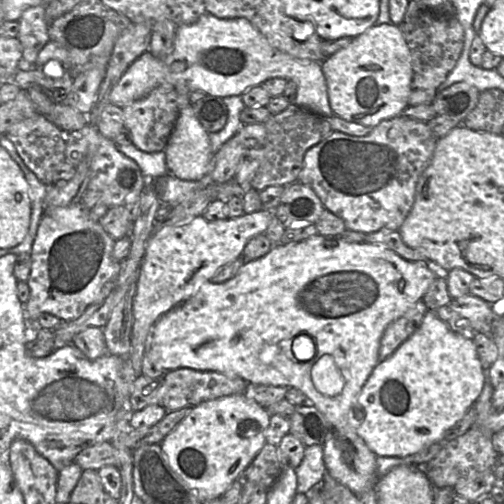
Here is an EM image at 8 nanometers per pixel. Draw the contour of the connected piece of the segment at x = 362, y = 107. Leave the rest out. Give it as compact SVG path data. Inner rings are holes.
M373 25L353 37L348 46L326 57L321 67L330 107L344 120L372 128L382 120L400 115L409 105L411 54L398 25Z

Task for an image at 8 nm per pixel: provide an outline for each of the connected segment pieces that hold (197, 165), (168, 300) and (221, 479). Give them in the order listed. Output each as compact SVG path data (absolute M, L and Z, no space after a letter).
M192 104L180 110L164 151L168 172L173 176L189 181L208 176L214 153L209 133L195 117Z
M274 210L244 213L236 218L217 221L208 221L203 216L197 216L187 224L164 227L149 237L132 303L130 360L138 376L142 375L146 340L154 323L175 306L192 297L219 269L242 257L247 242L254 236L263 234L273 216Z
M244 393L233 394L205 401L191 408L190 413L161 442L173 471L178 474L201 502L220 498L252 463L267 443L266 432L271 415L266 408L246 397Z

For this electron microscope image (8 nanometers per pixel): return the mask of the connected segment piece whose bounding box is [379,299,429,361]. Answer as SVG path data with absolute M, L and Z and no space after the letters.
M418 301L404 316L388 325L381 338L380 361L390 357L421 326L429 308Z

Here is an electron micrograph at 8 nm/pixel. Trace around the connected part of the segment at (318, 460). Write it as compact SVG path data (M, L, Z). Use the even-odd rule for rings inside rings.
M319 444L306 446L303 461L296 468L297 493L309 492L323 480L326 471L324 446Z

